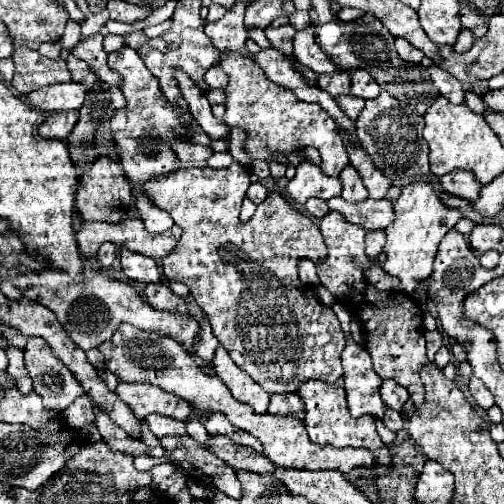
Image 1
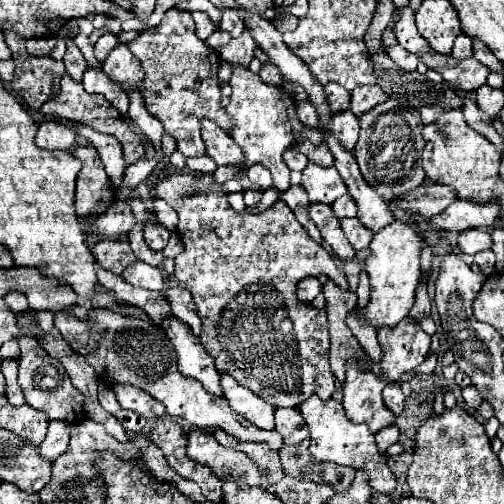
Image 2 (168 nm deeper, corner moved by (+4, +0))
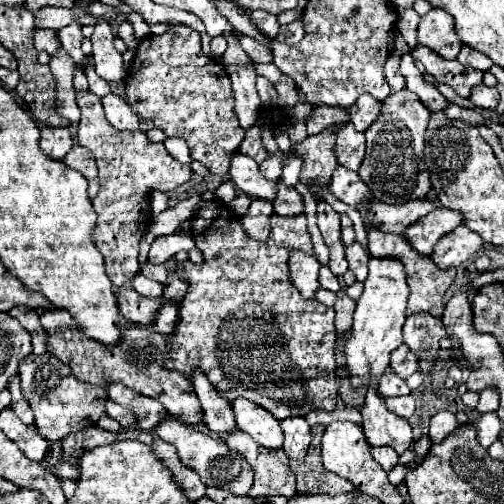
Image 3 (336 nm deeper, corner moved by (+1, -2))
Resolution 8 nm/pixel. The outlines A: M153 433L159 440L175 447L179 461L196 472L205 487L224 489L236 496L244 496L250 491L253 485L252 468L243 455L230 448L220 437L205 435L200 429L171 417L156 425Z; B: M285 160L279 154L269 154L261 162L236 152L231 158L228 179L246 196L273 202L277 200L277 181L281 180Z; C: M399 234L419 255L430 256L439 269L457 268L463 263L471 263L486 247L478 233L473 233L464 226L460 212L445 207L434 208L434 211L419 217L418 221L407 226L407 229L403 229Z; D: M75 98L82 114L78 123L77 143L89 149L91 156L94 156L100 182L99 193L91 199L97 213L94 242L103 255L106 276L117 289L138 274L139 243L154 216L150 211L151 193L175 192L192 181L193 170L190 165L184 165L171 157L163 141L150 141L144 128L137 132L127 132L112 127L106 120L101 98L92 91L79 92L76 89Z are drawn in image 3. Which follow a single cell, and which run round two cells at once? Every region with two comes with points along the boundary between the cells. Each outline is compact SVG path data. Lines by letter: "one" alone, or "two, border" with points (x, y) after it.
A: one
B: two, border (259, 162), (260, 173), (276, 182)
C: two, border (463, 224), (459, 224), (442, 236), (433, 246), (429, 255)
D: one

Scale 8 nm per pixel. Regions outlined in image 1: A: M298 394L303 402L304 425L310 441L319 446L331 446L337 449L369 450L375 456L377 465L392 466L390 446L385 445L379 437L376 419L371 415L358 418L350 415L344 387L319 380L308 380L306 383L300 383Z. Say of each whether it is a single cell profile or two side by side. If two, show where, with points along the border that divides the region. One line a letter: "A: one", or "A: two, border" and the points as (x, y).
A: one

